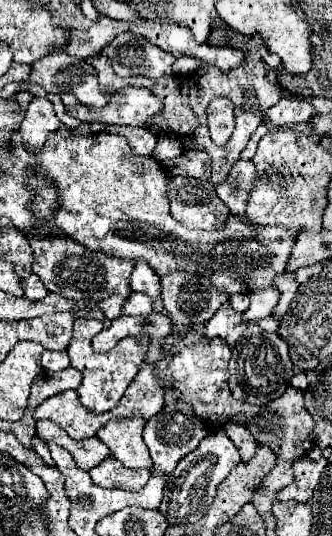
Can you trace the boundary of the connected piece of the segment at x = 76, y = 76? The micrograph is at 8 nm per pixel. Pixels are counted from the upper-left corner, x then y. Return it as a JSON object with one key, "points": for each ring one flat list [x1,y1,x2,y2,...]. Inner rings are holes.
{"points":[[54,50,50,54,46,54,44,58,40,58,40,62,34,62,32,64,32,74,28,78,28,82,32,84,40,84,44,86,48,92,54,92,54,94,64,94,64,92,70,92,74,94,82,104,88,104,88,106,104,106,110,102,110,92,104,92,100,90,100,82,96,78,96,70,82,58,74,58,70,56,68,52,64,50]]}

